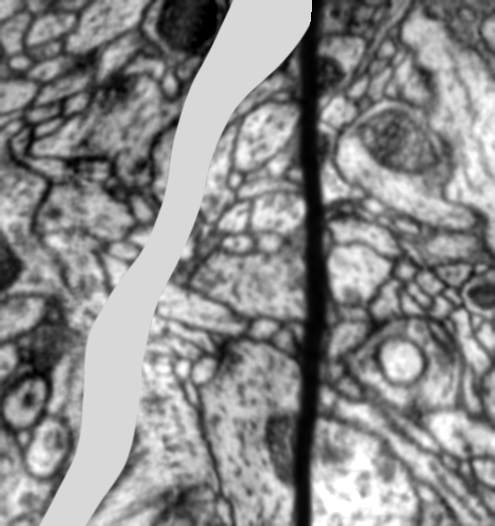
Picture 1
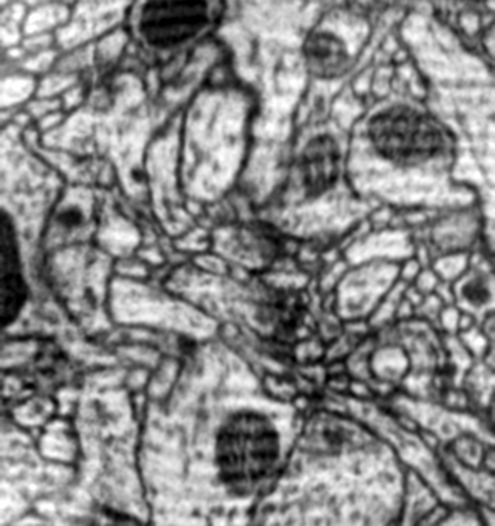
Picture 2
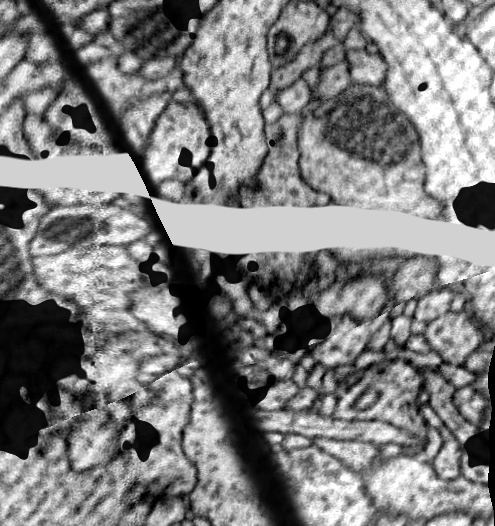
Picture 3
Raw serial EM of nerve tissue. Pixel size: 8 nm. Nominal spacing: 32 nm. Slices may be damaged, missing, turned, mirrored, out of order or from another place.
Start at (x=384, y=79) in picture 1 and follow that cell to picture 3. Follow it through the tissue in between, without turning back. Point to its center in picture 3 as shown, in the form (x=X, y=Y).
(x=333, y=80)

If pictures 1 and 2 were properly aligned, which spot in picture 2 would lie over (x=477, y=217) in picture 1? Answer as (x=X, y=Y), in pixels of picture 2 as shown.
(x=481, y=194)

